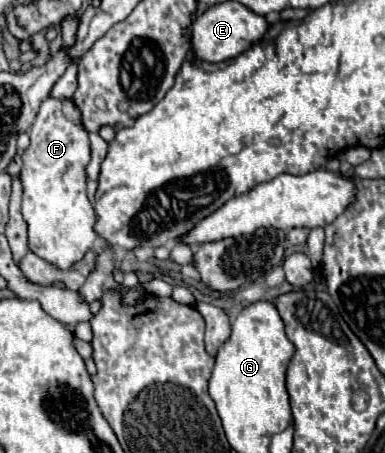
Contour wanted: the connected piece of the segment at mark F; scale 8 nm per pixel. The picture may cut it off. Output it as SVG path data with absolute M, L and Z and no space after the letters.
M45 98L29 130L31 144L21 152L23 218L29 224L29 248L57 268L71 268L97 240L95 210L87 198L85 166L91 158L89 132L81 124L81 112L73 100Z

